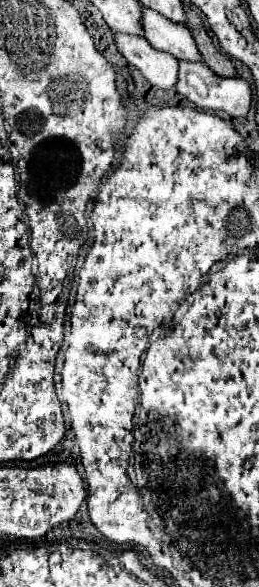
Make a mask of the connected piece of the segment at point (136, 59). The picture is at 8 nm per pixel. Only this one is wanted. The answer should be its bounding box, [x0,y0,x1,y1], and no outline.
[113,33,179,89]

